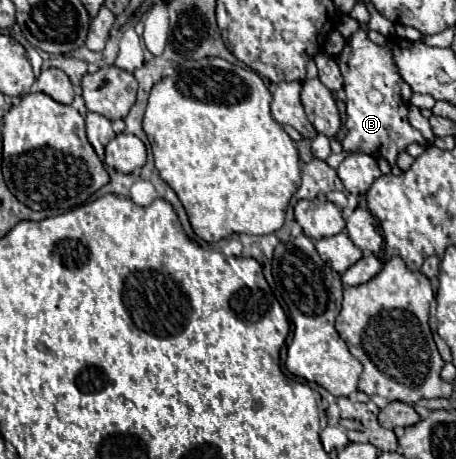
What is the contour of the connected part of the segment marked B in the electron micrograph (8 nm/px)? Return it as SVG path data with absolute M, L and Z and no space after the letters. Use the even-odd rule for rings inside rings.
M359 29L348 39L344 51L336 55L336 63L340 67L340 73L344 79L344 91L346 91L348 135L342 141L344 149L362 151L368 155L382 155L384 159L390 161L390 165L394 165L396 155L404 151L410 143L416 141L424 145L422 133L410 127L406 119L408 103L404 105L404 99L400 97L402 79L398 77L390 51L374 45L366 37L366 31Z

